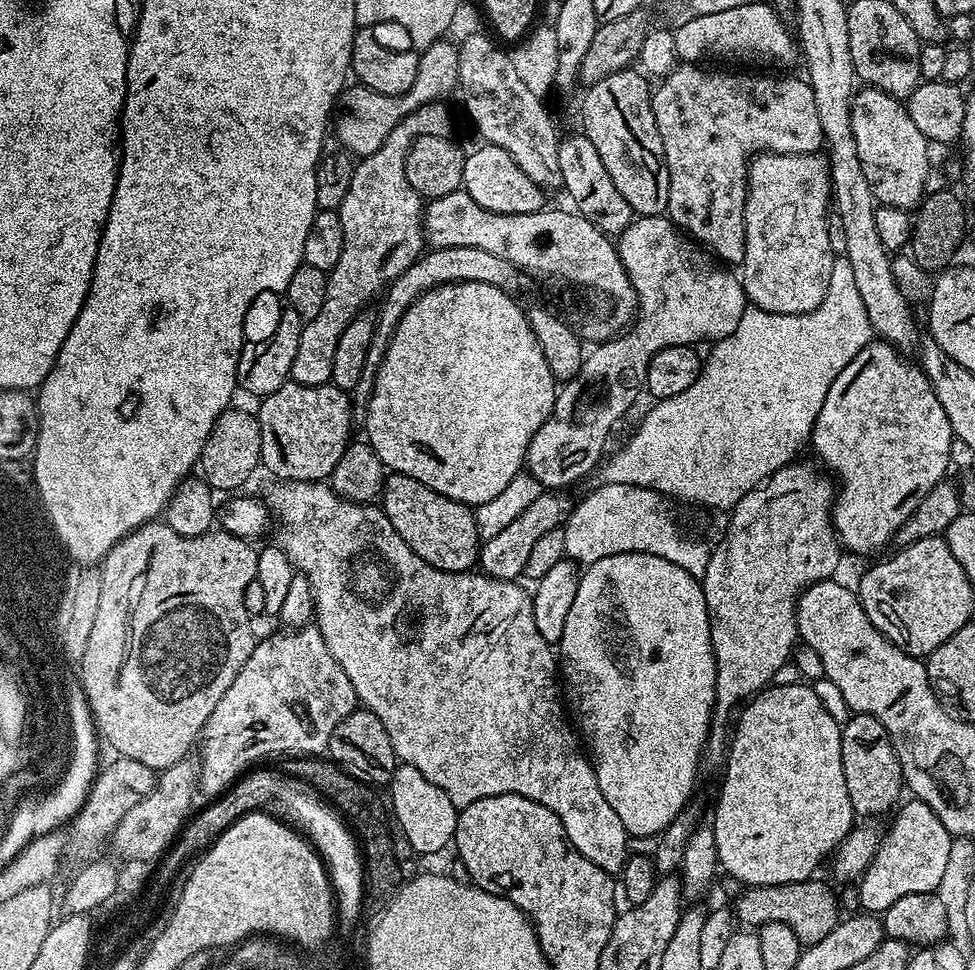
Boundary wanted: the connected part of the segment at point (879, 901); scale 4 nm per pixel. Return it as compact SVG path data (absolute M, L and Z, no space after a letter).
M915 798L909 801L909 804L901 803L891 817L893 820L888 833L883 833L870 866L858 881L861 909L865 913L883 914L887 908L894 906L894 902L898 902L898 898L906 898L906 894L936 892L945 873L954 837L948 833L946 826L942 826L942 822L938 822L938 814L934 814L926 802Z

